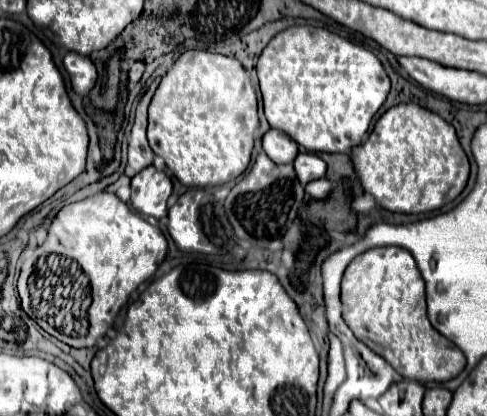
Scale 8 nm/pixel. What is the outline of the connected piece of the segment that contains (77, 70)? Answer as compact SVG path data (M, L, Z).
M69 51L63 59L63 65L71 77L71 85L75 89L75 93L87 93L97 79L97 69L93 65L93 61L85 55L73 55L73 51Z

